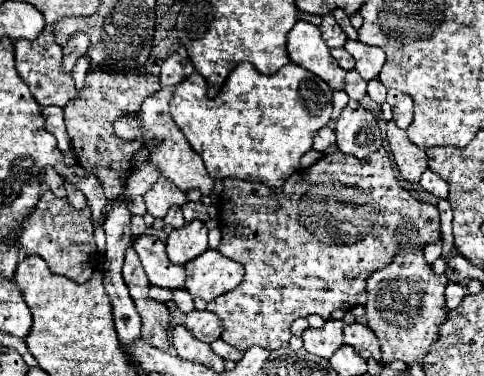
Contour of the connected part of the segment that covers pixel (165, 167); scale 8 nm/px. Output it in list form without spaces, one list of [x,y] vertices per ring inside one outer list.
[[[162,88],[156,94],[148,96],[148,100],[144,100],[144,104],[136,116],[126,114],[114,122],[114,132],[122,140],[140,140],[142,138],[146,142],[146,146],[154,144],[154,148],[150,150],[150,156],[148,156],[148,164],[158,168],[160,178],[172,180],[180,190],[200,190],[202,194],[208,196],[208,194],[212,194],[216,180],[208,174],[202,158],[190,148],[182,130],[170,118],[168,102],[170,102],[172,94],[174,94],[174,88]]]

